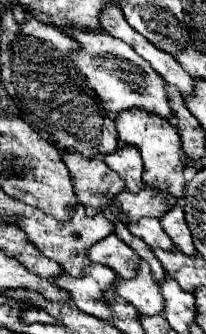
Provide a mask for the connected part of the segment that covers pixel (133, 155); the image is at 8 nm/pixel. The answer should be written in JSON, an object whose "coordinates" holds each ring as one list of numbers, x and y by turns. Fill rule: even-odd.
{"coordinates":[[121,145,115,153,107,153,103,159,113,171,117,171,123,177,127,191,137,193,145,187,141,181,143,159,141,159,141,153,135,145]]}

